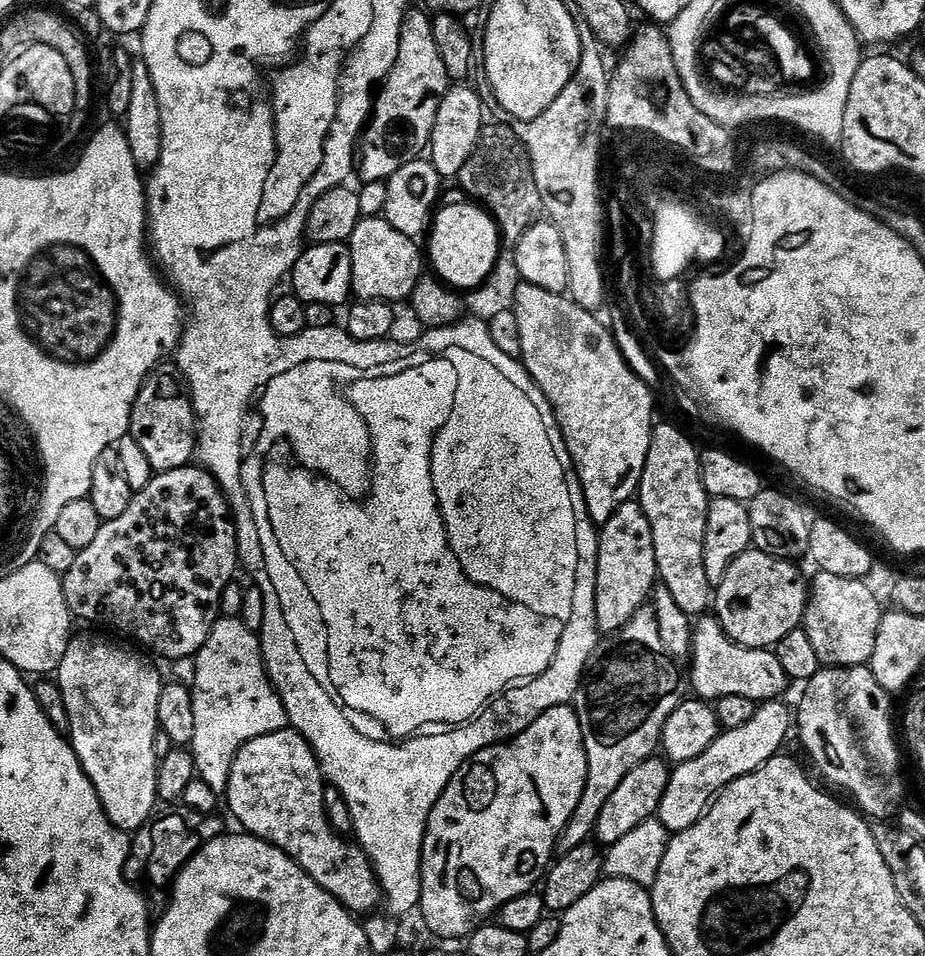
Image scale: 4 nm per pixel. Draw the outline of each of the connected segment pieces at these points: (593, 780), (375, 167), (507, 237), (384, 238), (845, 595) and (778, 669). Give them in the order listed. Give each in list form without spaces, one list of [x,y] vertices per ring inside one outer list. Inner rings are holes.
[[[645,606],[632,615],[615,638],[601,639],[588,659],[574,697],[588,773],[582,798],[558,841],[561,853],[574,850],[593,835],[598,814],[602,814],[602,806],[614,794],[618,782],[634,765],[653,755],[660,728],[678,703],[676,687],[680,684],[677,665],[662,650],[655,614]]]
[[[412,10],[405,15],[398,42],[398,58],[379,85],[370,119],[363,129],[358,152],[364,155],[364,161],[361,164],[359,161],[358,176],[360,172],[364,184],[387,182],[432,143],[434,118],[442,98],[448,92],[450,81],[434,40],[433,17],[424,12]]]
[[[485,123],[478,142],[462,166],[456,182],[471,196],[484,205],[500,229],[503,243],[514,248],[522,234],[542,220],[545,215],[544,199],[534,180],[533,164],[525,144],[517,136],[513,125]]]
[[[380,216],[361,219],[347,246],[352,252],[352,291],[360,302],[407,301],[422,278],[420,248],[413,237],[402,234]]]
[[[817,571],[816,577],[811,577],[808,589],[808,605],[804,611],[802,625],[806,634],[810,634],[810,643],[818,653],[821,665],[833,668],[858,668],[867,665],[874,656],[874,646],[878,638],[878,626],[882,615],[880,600],[867,588],[864,580],[838,578],[838,574],[826,574]]]
[[[700,618],[695,621],[692,634],[692,688],[697,697],[715,702],[721,696],[737,695],[755,702],[776,702],[790,685],[782,662],[778,662],[775,651],[762,648],[744,648],[736,644],[720,628],[715,618]]]

